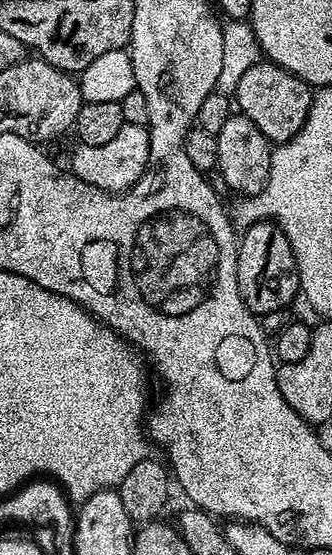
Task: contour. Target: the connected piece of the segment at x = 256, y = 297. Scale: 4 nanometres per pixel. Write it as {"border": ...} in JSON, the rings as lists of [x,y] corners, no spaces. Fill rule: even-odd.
{"border":[[[255,221],[243,230],[236,247],[236,274],[238,291],[246,307],[257,315],[287,309],[295,297],[301,296],[296,256],[290,247],[290,239],[286,239],[275,221]]]}

